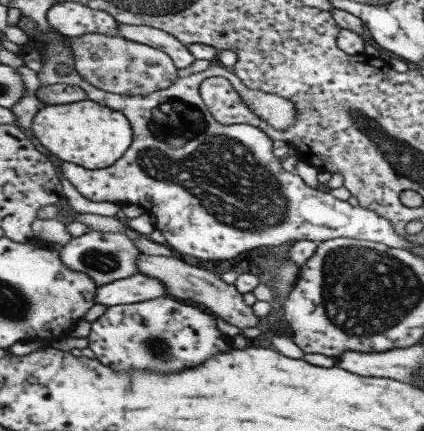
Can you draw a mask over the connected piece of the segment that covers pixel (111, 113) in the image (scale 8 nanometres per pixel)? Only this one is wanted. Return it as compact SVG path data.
M86 99L68 104L41 106L31 129L40 144L58 159L94 170L106 168L120 159L132 143L132 126L117 110Z

